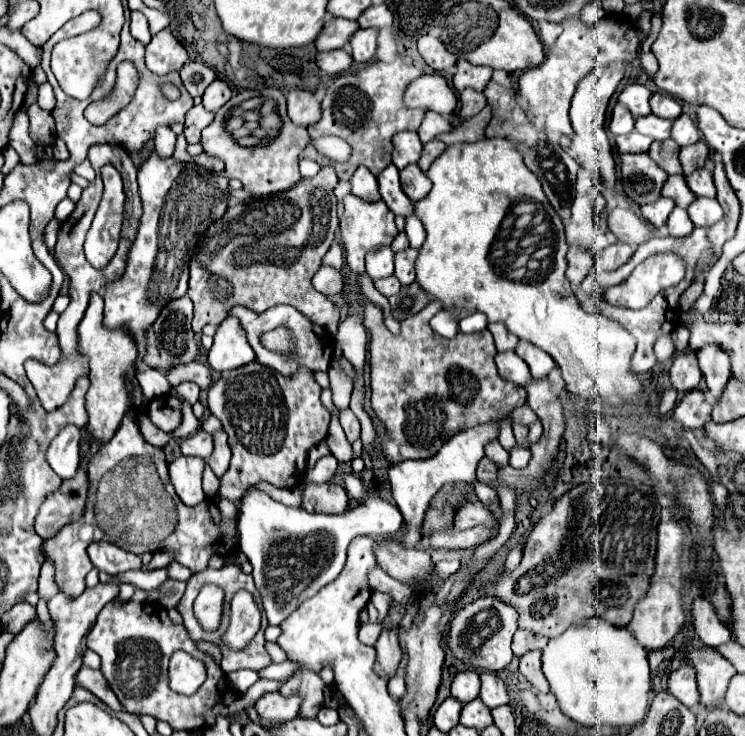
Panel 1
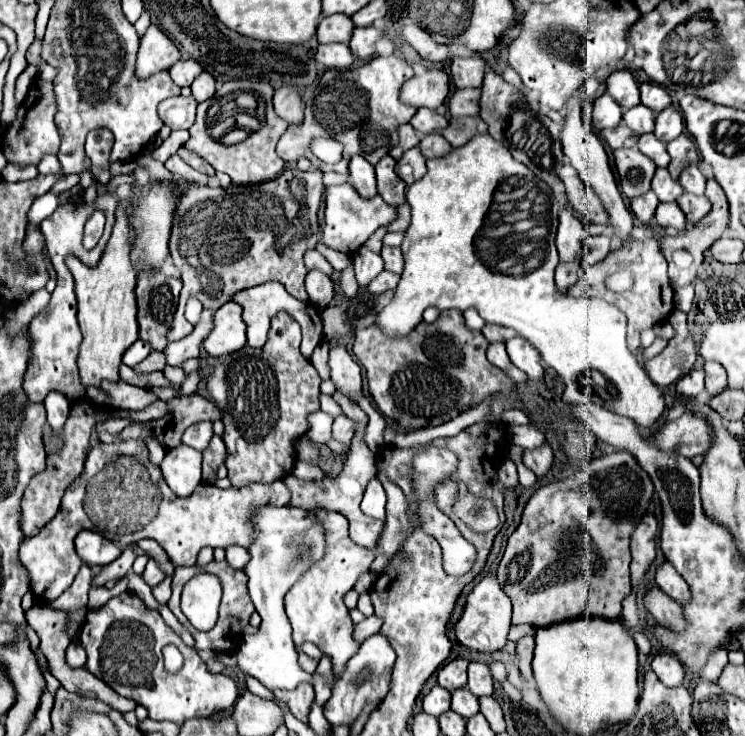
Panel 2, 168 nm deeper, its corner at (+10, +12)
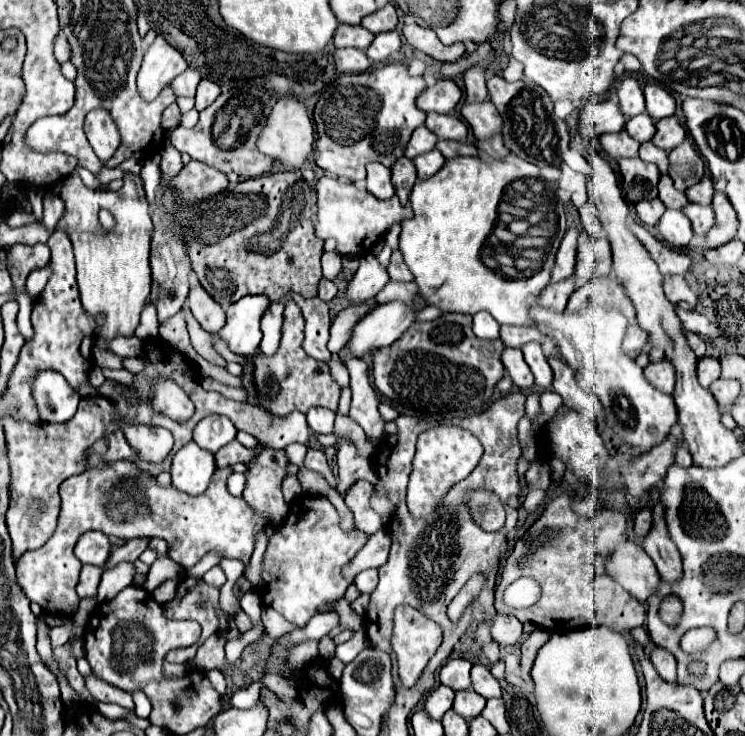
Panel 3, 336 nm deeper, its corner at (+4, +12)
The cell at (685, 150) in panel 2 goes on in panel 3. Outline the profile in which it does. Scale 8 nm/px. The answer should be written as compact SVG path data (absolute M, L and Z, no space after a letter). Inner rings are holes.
M684 140L670 152L670 178L674 186L686 190L704 176L704 162L690 140Z

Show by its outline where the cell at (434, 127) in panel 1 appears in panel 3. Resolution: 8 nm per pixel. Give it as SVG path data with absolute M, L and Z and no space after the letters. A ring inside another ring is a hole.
M428 112L426 128L432 130L438 138L448 138L448 140L462 140L468 134L468 128L460 118L436 112Z

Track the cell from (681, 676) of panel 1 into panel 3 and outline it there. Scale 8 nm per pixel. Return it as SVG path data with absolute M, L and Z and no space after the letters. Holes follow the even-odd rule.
M654 648L652 650L652 664L656 666L656 670L658 670L658 674L664 678L664 680L668 680L668 682L676 682L676 660L674 660L674 656L668 652L668 650L664 650L664 648Z

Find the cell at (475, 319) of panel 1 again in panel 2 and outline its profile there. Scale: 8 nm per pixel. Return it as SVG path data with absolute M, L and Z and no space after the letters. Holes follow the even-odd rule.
M466 310L466 312L464 312L464 322L466 322L466 326L468 326L470 330L480 330L480 328L486 324L476 310Z

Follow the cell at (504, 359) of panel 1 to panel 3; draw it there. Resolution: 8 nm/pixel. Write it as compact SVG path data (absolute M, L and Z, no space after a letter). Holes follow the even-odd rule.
M504 348L502 352L502 364L506 368L506 372L510 374L512 382L518 388L530 388L534 386L534 376L528 368L528 364L522 358L522 352L518 348Z

